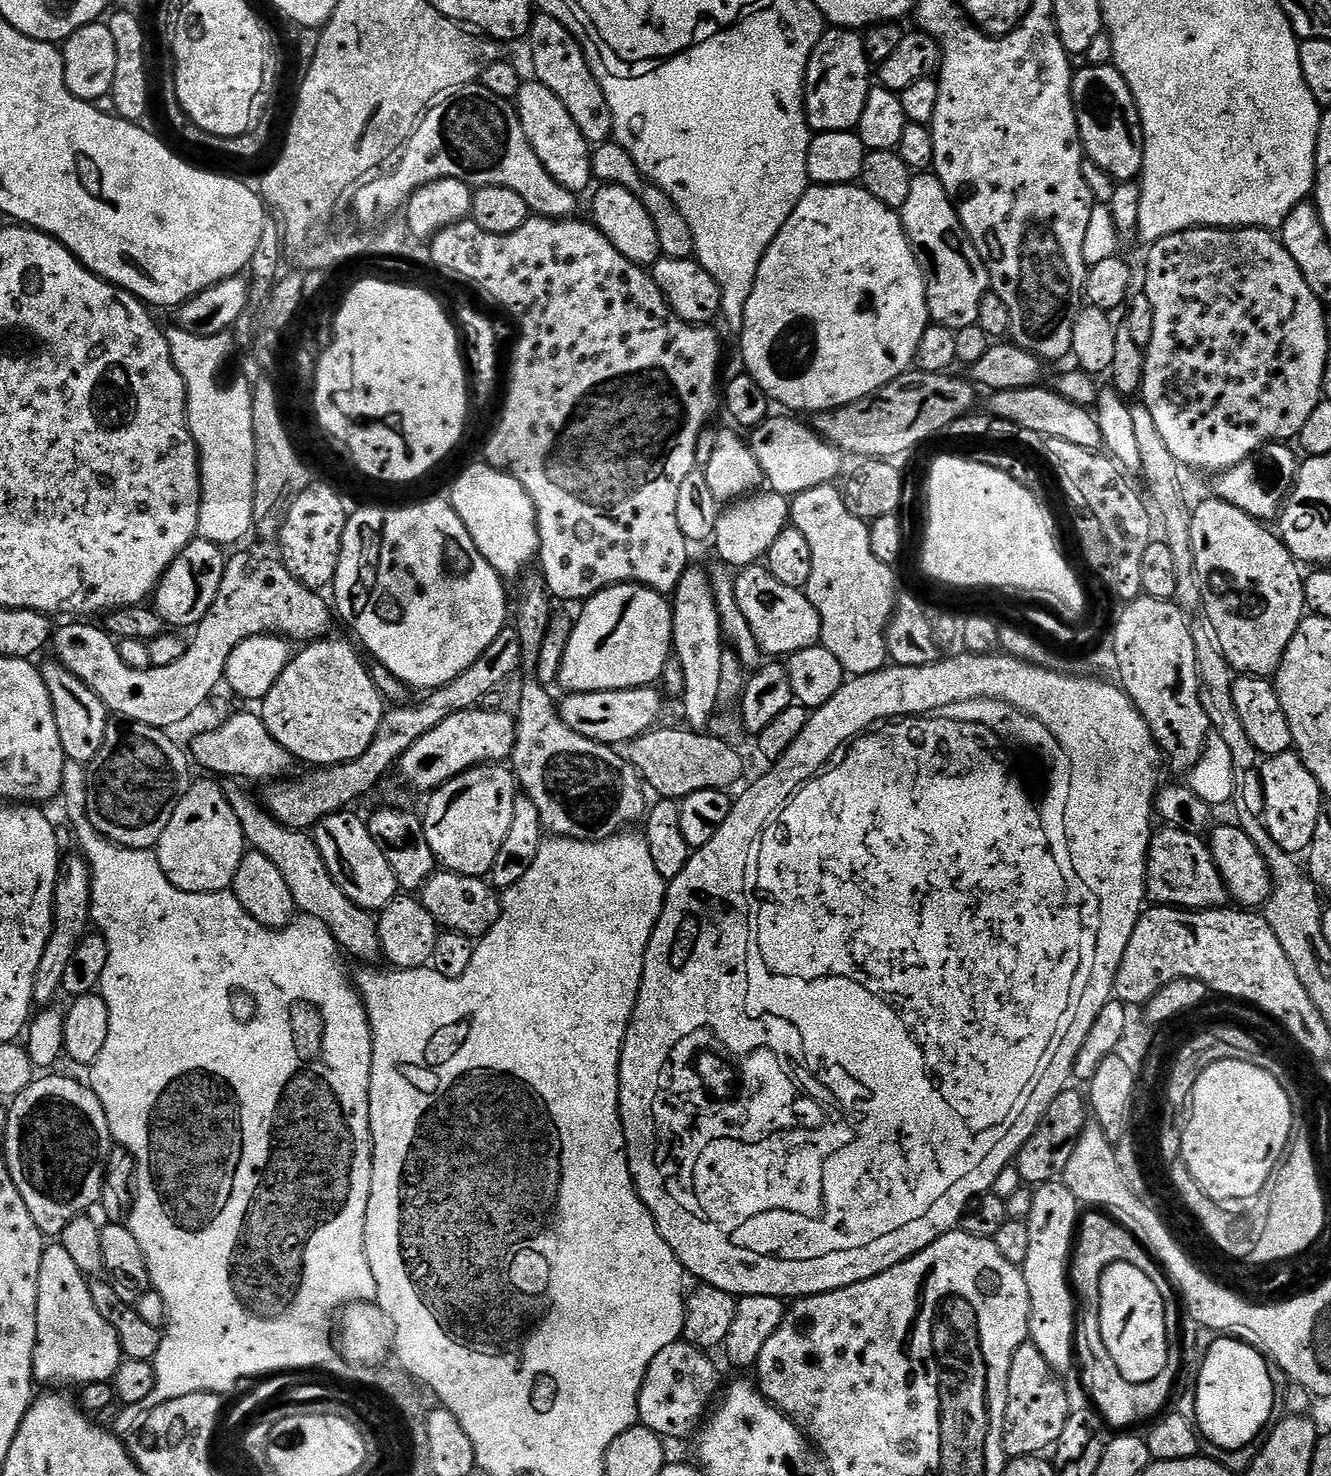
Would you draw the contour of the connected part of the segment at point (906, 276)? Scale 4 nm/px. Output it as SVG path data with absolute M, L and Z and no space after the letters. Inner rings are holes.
M817 184L808 187L802 194L798 206L794 206L794 214L786 218L786 226L778 230L774 242L766 250L758 266L754 286L750 290L750 302L746 302L744 324L740 327L738 339L740 352L744 355L744 364L748 367L745 368L747 375L752 376L754 382L762 386L762 390L766 390L769 401L776 403L777 400L784 407L781 409L791 410L796 414L815 414L831 408L841 408L850 402L858 402L858 398L874 394L903 372L909 371L916 358L918 342L922 342L922 334L927 330L929 323L924 272L916 261L912 244L904 233L904 223L899 215L882 202L878 202L874 194L856 184Z

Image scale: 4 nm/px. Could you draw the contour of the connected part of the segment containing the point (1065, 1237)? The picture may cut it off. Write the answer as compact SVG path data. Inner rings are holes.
M1067 1183L1041 1184L1033 1194L1033 1205L1027 1218L1030 1251L1022 1271L1030 1290L1030 1343L1038 1346L1042 1358L1057 1374L1073 1371L1076 1338L1076 1305L1070 1287L1070 1257L1078 1235L1081 1205L1070 1194Z

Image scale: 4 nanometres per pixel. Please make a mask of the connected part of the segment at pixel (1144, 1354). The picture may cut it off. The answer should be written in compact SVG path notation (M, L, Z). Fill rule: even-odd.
M1118 1262L1112 1264L1102 1274L1100 1283L1100 1321L1102 1322L1102 1342L1106 1342L1106 1350L1110 1358L1114 1358L1114 1366L1118 1366L1118 1374L1126 1378L1126 1382L1150 1382L1166 1368L1168 1357L1168 1339L1166 1338L1166 1301L1161 1285L1153 1277L1147 1276L1138 1266Z

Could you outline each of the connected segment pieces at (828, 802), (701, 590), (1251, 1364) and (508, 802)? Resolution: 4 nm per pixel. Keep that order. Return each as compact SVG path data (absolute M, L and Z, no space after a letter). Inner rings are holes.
M1007 654L961 655L952 656L949 660L941 658L926 666L885 666L865 676L845 679L838 694L834 694L826 706L815 709L809 715L803 731L783 756L769 767L772 769L761 780L754 781L740 797L735 797L729 816L722 822L714 838L695 849L689 855L682 874L667 885L664 909L654 926L644 955L644 977L620 1051L620 1121L624 1127L632 1180L670 1250L674 1250L689 1277L697 1276L696 1280L701 1285L716 1287L732 1297L754 1294L781 1298L821 1296L824 1292L833 1292L854 1286L866 1278L874 1278L887 1268L910 1259L915 1252L926 1250L926 1246L953 1231L959 1225L966 1206L991 1189L994 1178L998 1178L998 1174L1002 1174L1002 1170L1015 1161L1022 1146L1026 1146L1034 1130L1038 1130L1046 1110L1050 1110L1050 1102L1054 1102L1054 1098L1069 1087L1073 1079L1074 1058L1078 1058L1078 1049L1082 1042L1086 1042L1086 1034L1090 1034L1090 1026L1094 1026L1098 1010L1113 999L1122 954L1126 954L1130 934L1134 934L1134 926L1140 921L1140 914L1146 907L1144 879L1148 873L1148 847L1154 835L1152 820L1158 791L1156 771L1160 764L1162 768L1162 753L1150 726L1141 718L1132 699L1123 688L1104 678L1077 678L1051 668L1036 667ZM752 948L756 948L756 964L752 964ZM760 1083L764 1083L768 1096L760 1096ZM647 1084L652 1084L652 1093L648 1096L648 1148L644 1148L644 1132L640 1129L640 1100L636 1095ZM686 1192L693 1195L700 1192L700 1196L686 1198ZM824 1196L828 1196L828 1208L832 1211L825 1220ZM749 1222L756 1224L756 1252L752 1252L752 1248L744 1248L744 1228Z
M689 566L682 574L676 591L671 593L672 646L675 659L682 666L686 678L684 695L684 716L687 727L704 730L711 725L720 704L720 679L724 676L724 648L726 641L720 626L718 606L712 589L712 579L707 571Z
M1239 1338L1213 1340L1216 1341L1204 1356L1204 1365L1194 1387L1197 1396L1195 1425L1207 1443L1209 1440L1214 1447L1232 1452L1235 1448L1257 1443L1256 1435L1269 1427L1272 1411L1278 1408L1278 1394L1274 1390L1274 1382L1270 1382L1264 1353Z
M493 762L471 768L427 797L428 809L422 812L426 842L430 842L430 850L434 850L434 858L443 871L481 878L491 873L494 858L498 858L498 850L502 850L502 842L506 842L510 834L510 822L514 822L514 802L518 795L518 781L513 769L504 767L508 766Z

